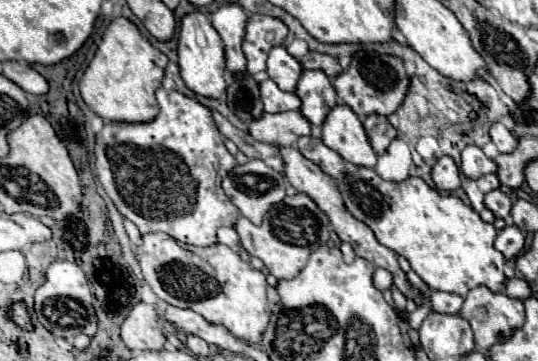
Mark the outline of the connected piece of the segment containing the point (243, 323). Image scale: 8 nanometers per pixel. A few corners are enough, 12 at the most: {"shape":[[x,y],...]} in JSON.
{"shape":[[166,233],[134,247],[168,305],[256,345],[266,277],[230,247]]}

